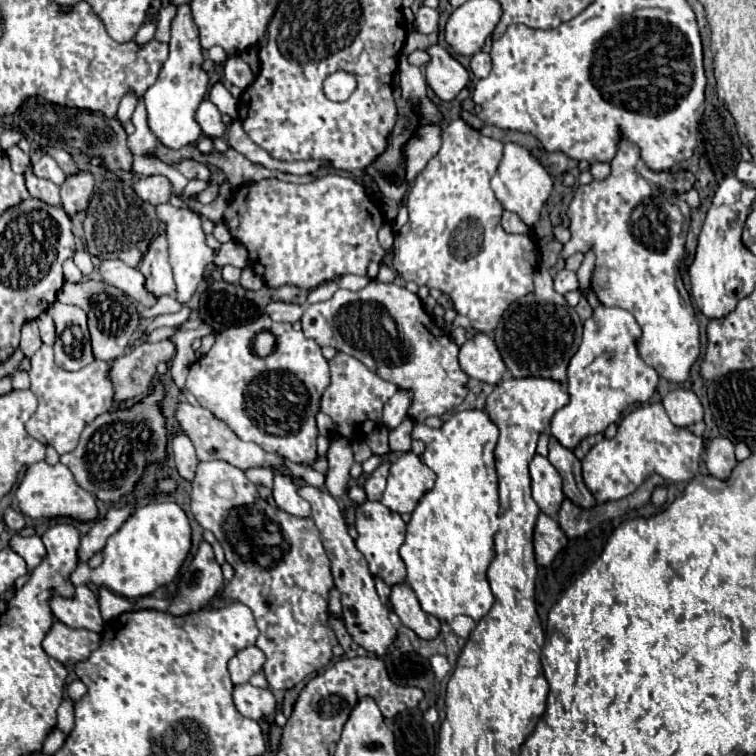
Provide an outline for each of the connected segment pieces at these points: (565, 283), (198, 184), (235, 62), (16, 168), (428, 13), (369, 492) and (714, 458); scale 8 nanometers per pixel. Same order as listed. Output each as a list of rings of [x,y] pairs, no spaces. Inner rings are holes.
[[[568,269],[558,271],[556,277],[554,277],[554,289],[556,289],[560,295],[578,289],[578,277],[576,277],[576,273],[574,273],[574,271],[568,271]]]
[[[194,179],[194,181],[190,181],[190,183],[184,187],[182,197],[184,197],[184,199],[188,199],[188,197],[196,197],[206,185],[208,185],[206,181],[198,181],[198,179]]]
[[[230,57],[226,61],[224,75],[232,85],[236,85],[240,89],[246,89],[254,81],[254,73],[250,71],[250,65],[244,63],[240,57]]]
[[[18,145],[10,147],[10,149],[6,151],[6,155],[8,155],[10,163],[12,163],[12,171],[14,171],[14,173],[26,173],[26,171],[30,169],[30,157],[28,157]]]
[[[422,5],[416,13],[416,31],[418,33],[434,33],[438,29],[438,11]]]
[[[384,461],[366,481],[364,481],[364,491],[368,501],[380,501],[380,495],[386,487],[386,477],[388,477],[388,469],[390,469],[390,461]]]
[[[716,437],[708,443],[706,447],[706,467],[712,477],[716,479],[728,479],[732,473],[732,467],[736,467],[736,457],[734,457],[734,445],[724,439]]]

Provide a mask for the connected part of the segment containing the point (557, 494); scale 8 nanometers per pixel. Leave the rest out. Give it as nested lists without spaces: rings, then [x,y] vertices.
[[[534,455],[530,463],[530,475],[532,475],[532,497],[538,503],[540,511],[546,515],[552,515],[556,519],[560,503],[564,501],[562,493],[562,479],[554,465],[542,457]]]

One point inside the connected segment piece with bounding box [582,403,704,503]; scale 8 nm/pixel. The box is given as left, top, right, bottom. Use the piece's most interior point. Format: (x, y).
(646, 443)

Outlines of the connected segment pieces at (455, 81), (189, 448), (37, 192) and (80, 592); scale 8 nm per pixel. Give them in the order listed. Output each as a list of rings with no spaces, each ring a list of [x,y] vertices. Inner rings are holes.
[[[432,45],[428,49],[430,63],[426,65],[426,83],[442,99],[452,101],[462,87],[466,87],[470,75],[442,45]]]
[[[176,429],[176,431],[174,431],[172,451],[174,451],[174,459],[176,459],[178,473],[180,473],[184,479],[192,481],[198,459],[196,459],[196,451],[194,451],[192,441],[182,433],[182,429]]]
[[[34,173],[26,175],[26,187],[28,193],[48,205],[60,205],[60,193],[58,193],[58,185],[54,185],[48,179],[40,179]]]
[[[88,585],[76,587],[76,595],[72,599],[52,597],[50,607],[56,619],[66,623],[68,627],[102,633],[104,619],[100,615],[98,595]]]

